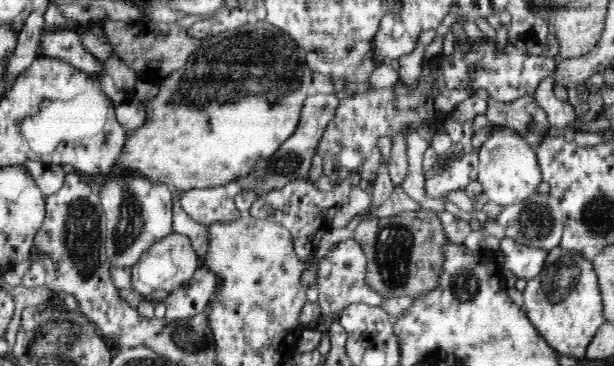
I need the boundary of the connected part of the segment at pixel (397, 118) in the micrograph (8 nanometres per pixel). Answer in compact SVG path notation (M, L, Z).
M488 38L482 42L472 42L470 53L461 52L454 42L451 58L443 54L435 60L423 58L418 86L412 90L407 90L401 83L401 78L398 78L396 86L377 90L373 88L368 94L336 92L334 95L340 97L340 104L328 128L325 128L320 144L316 146L316 154L306 179L318 189L330 191L337 185L334 166L346 164L340 162L340 152L348 152L346 148L356 148L356 152L364 158L362 174L356 178L364 178L372 186L383 161L376 144L381 136L388 136L392 140L393 136L401 133L406 138L408 131L416 128L420 122L440 122L479 88L484 88L490 98L500 102L510 102L526 95L533 96L540 81L555 74L552 61L554 60L536 60L536 56L524 54L509 42L502 50L496 49L494 40Z

